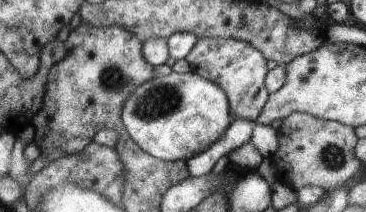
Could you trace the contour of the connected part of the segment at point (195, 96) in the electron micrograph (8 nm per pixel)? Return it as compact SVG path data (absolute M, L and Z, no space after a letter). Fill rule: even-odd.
M191 71L185 74L170 72L166 76L152 77L138 85L126 98L121 109L120 121L125 125L129 136L147 154L164 161L182 160L208 149L233 121L229 113L229 100L225 90L217 83Z

